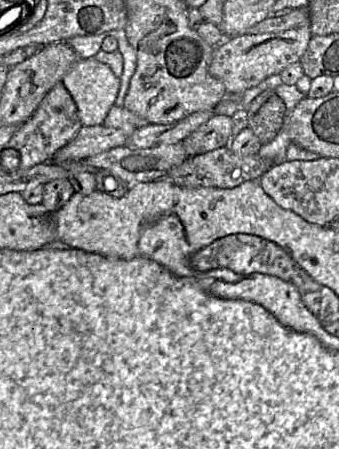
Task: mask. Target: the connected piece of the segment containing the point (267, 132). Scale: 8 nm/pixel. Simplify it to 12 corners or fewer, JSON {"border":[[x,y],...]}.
{"border":[[264,90],[248,107],[248,127],[266,145],[286,116],[283,100]]}

